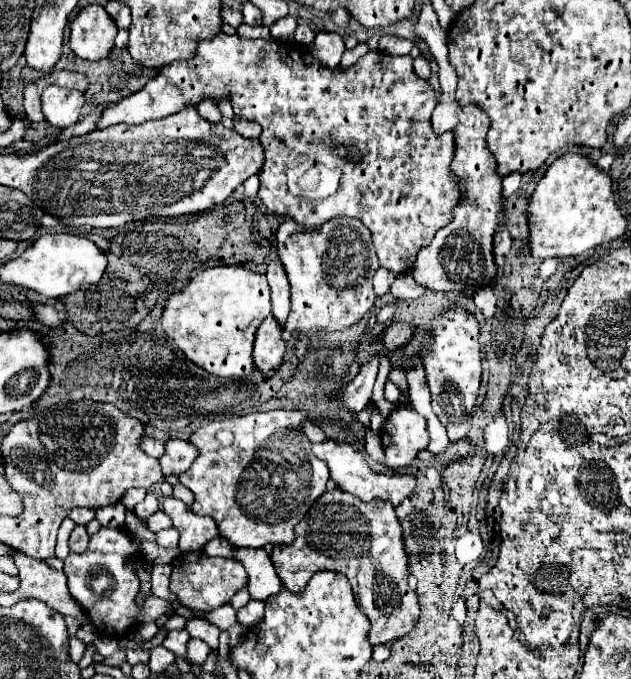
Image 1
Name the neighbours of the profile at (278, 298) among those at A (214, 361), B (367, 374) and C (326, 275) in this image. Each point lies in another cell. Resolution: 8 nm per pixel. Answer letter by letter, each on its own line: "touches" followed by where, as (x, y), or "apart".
A: touches (270, 291)
B: apart
C: touches (288, 284)

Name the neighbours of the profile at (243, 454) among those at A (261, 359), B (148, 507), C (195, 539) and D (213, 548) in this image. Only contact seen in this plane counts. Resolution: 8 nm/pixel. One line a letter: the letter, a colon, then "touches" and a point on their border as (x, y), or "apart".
A: apart
B: apart
C: touches (206, 515)
D: touches (227, 540)

